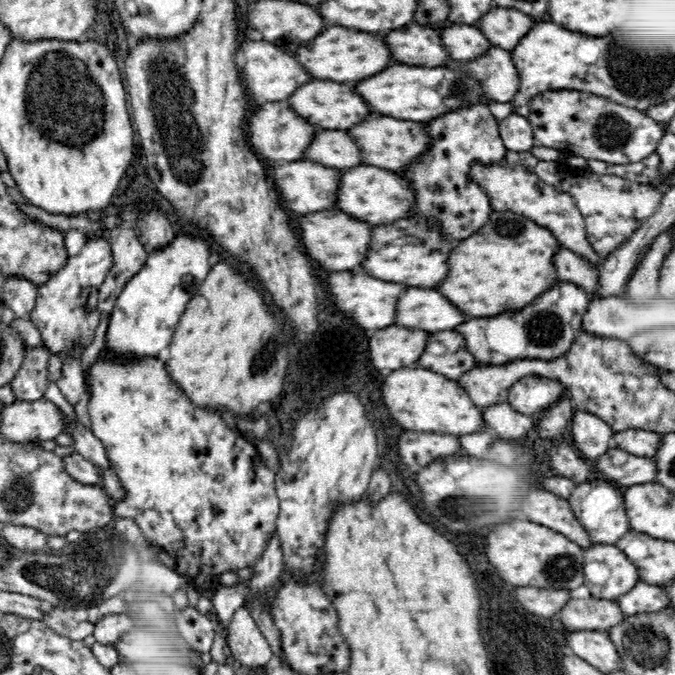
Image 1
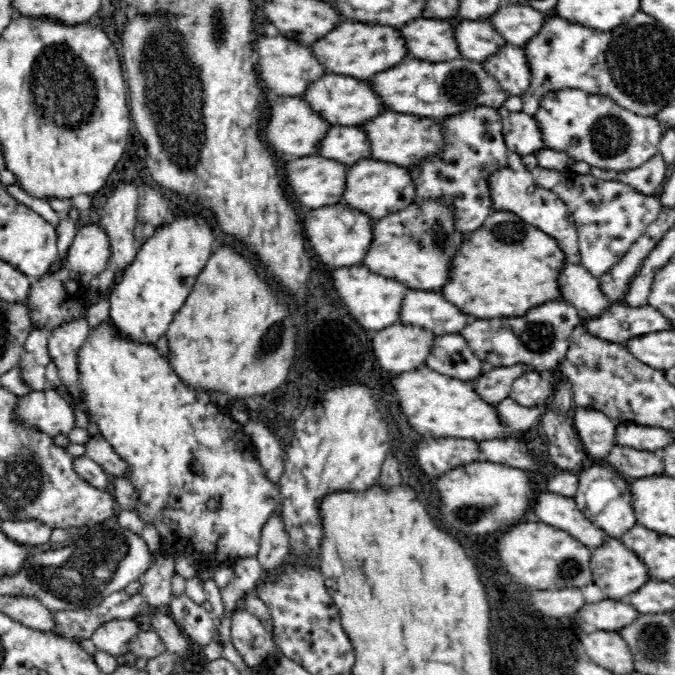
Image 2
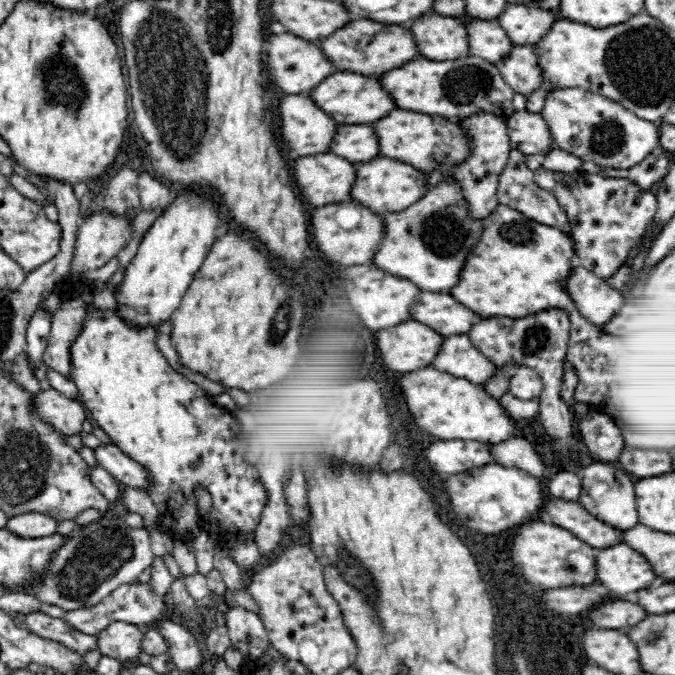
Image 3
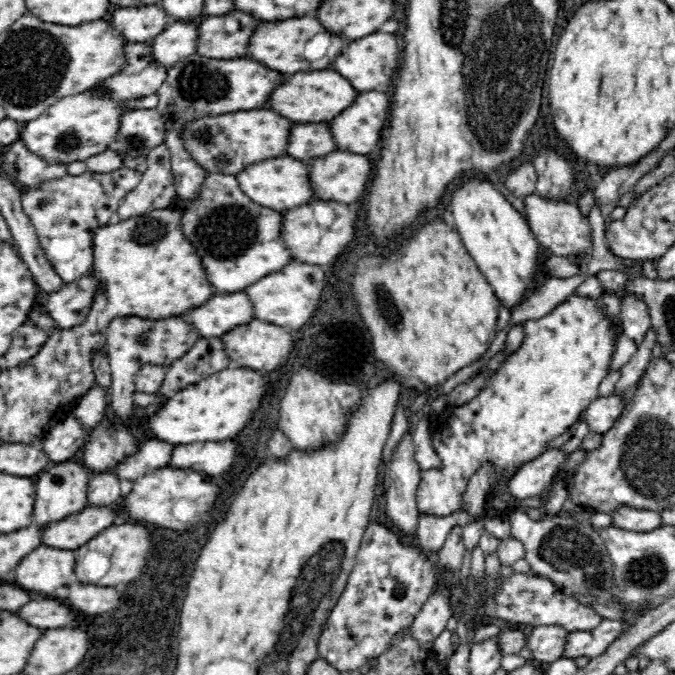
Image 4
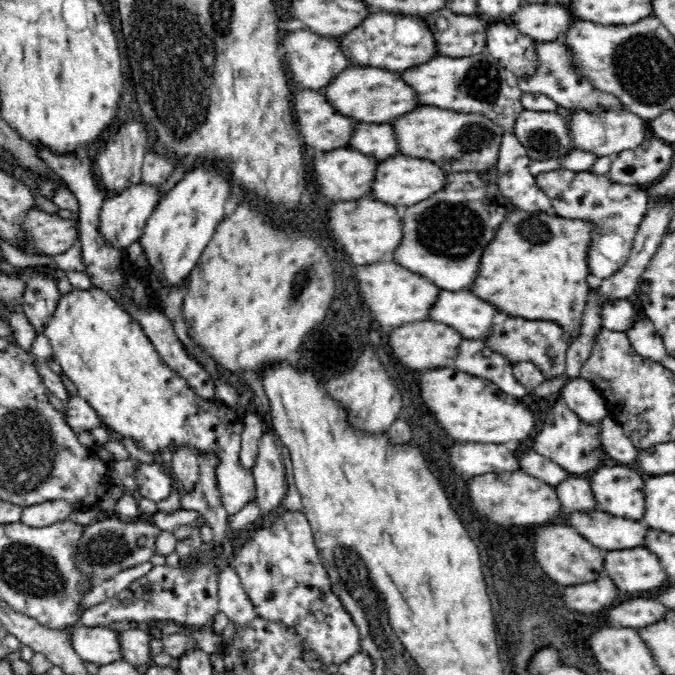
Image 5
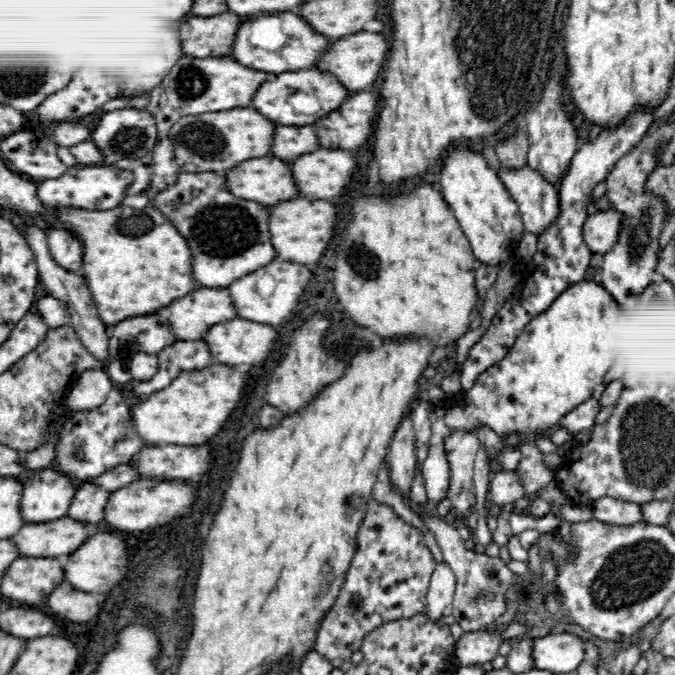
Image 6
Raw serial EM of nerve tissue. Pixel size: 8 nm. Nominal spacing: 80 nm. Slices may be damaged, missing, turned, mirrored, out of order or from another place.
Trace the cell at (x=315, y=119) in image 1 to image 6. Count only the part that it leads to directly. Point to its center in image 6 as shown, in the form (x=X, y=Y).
(x=319, y=93)

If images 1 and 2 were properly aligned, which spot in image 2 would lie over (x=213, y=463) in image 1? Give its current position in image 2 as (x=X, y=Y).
(x=212, y=459)

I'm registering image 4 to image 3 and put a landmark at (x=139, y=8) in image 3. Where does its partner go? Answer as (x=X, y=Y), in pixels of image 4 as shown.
(x=535, y=8)

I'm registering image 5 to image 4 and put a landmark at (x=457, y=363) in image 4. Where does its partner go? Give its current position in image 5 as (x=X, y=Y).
(x=217, y=363)

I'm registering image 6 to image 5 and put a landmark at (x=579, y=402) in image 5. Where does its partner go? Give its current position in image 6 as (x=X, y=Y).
(x=93, y=401)

